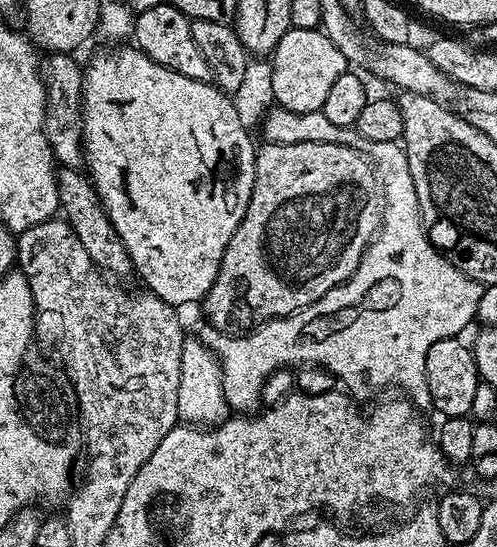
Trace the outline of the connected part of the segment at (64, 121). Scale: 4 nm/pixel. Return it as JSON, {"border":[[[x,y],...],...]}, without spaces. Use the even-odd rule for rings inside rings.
{"border":[[[48,53],[42,61],[46,111],[44,134],[57,166],[77,169],[84,165],[84,69],[71,53]]]}

